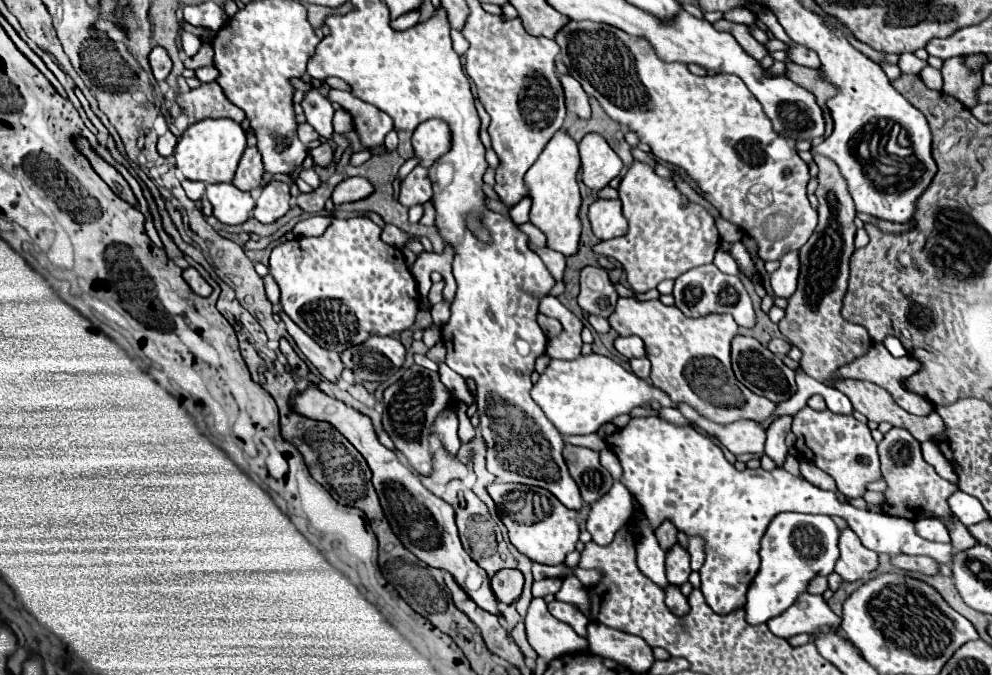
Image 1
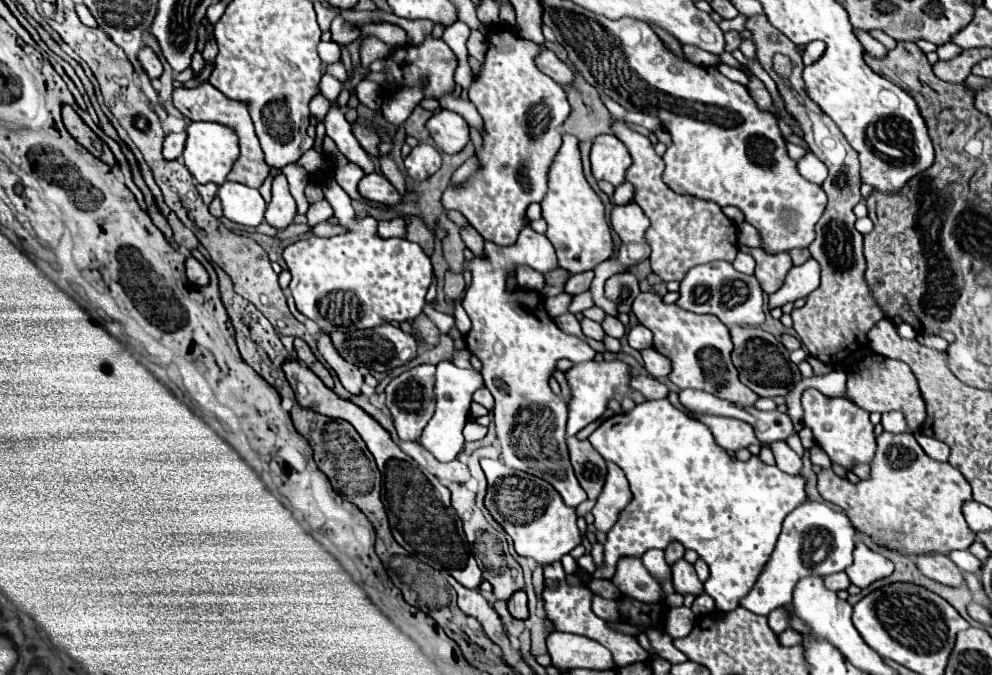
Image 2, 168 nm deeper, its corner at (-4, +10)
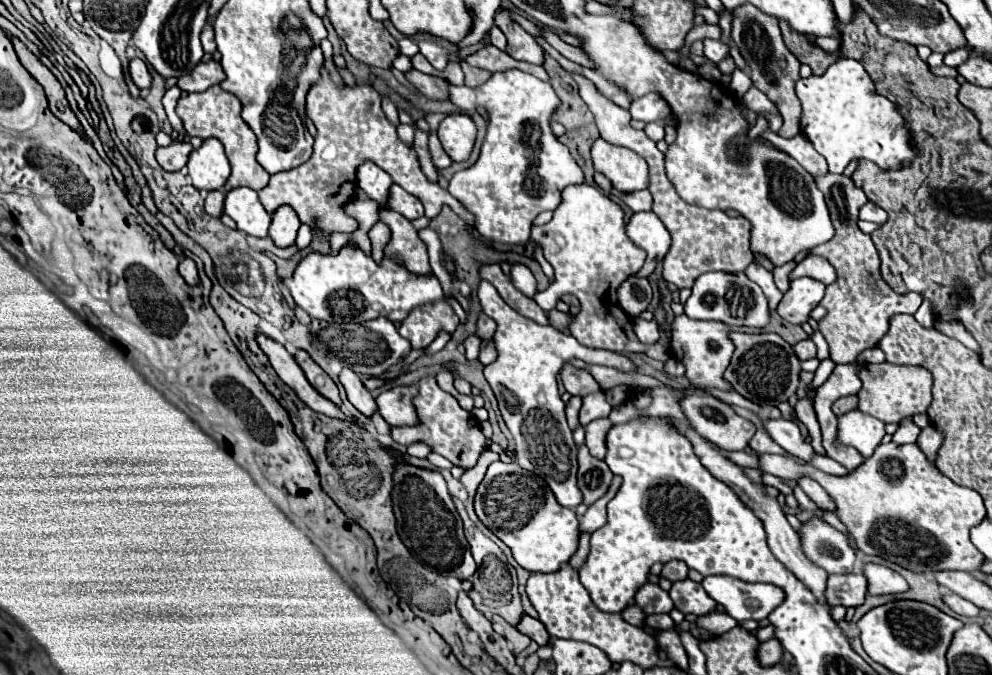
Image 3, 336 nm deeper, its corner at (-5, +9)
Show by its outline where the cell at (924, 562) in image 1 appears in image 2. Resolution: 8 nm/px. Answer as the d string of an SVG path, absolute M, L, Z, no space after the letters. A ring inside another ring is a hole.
M932 552L932 554L916 554L912 558L924 576L928 576L936 582L948 584L948 586L964 584L962 572L958 570L958 566L954 566L954 562L950 562L950 558L946 554Z

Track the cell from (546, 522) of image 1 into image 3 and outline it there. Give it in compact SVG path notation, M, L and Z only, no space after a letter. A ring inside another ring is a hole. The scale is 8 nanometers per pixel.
M495 461L475 493L475 513L513 553L529 573L551 573L571 559L579 543L579 521L571 509L557 503L545 479L521 469L515 461Z

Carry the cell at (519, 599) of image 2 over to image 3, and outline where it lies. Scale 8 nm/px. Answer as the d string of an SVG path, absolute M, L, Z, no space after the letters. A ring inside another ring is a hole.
M529 615L523 617L523 623L519 623L517 629L519 629L521 633L525 633L527 637L531 637L531 639L533 639L535 643L539 643L539 645L547 645L547 643L549 643L549 633L547 633L545 625L543 625L541 621L529 617Z

